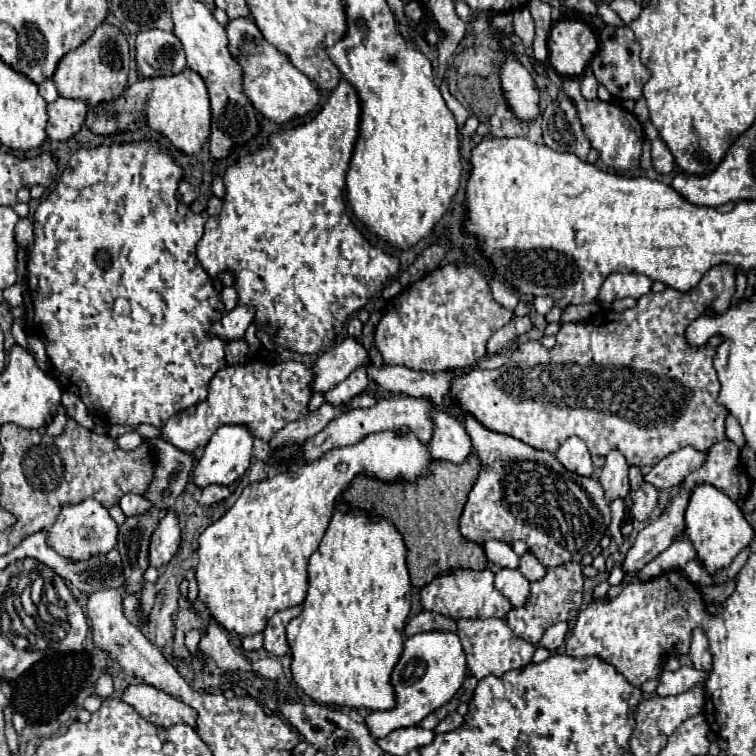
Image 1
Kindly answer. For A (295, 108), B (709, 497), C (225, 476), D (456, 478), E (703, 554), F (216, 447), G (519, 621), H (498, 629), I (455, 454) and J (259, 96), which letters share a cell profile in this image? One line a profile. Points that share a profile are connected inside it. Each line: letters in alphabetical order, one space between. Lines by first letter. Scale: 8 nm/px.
A J
B E
C F
D
G
H
I

